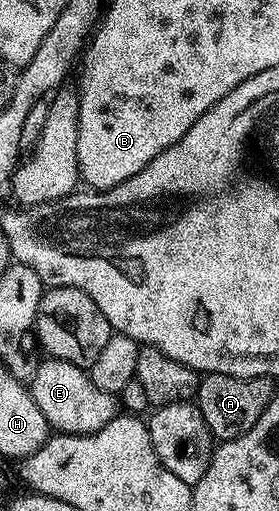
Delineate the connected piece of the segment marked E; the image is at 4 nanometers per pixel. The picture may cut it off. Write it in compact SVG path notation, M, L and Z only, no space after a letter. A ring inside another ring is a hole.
M44 358L44 363L34 368L29 380L29 390L37 409L47 418L56 432L65 435L92 435L120 414L121 403L116 396L93 385L90 374L84 368L64 359Z

